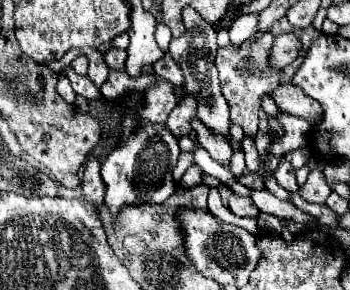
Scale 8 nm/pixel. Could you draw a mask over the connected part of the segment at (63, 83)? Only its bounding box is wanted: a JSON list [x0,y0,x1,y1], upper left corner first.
[57,72,75,106]

